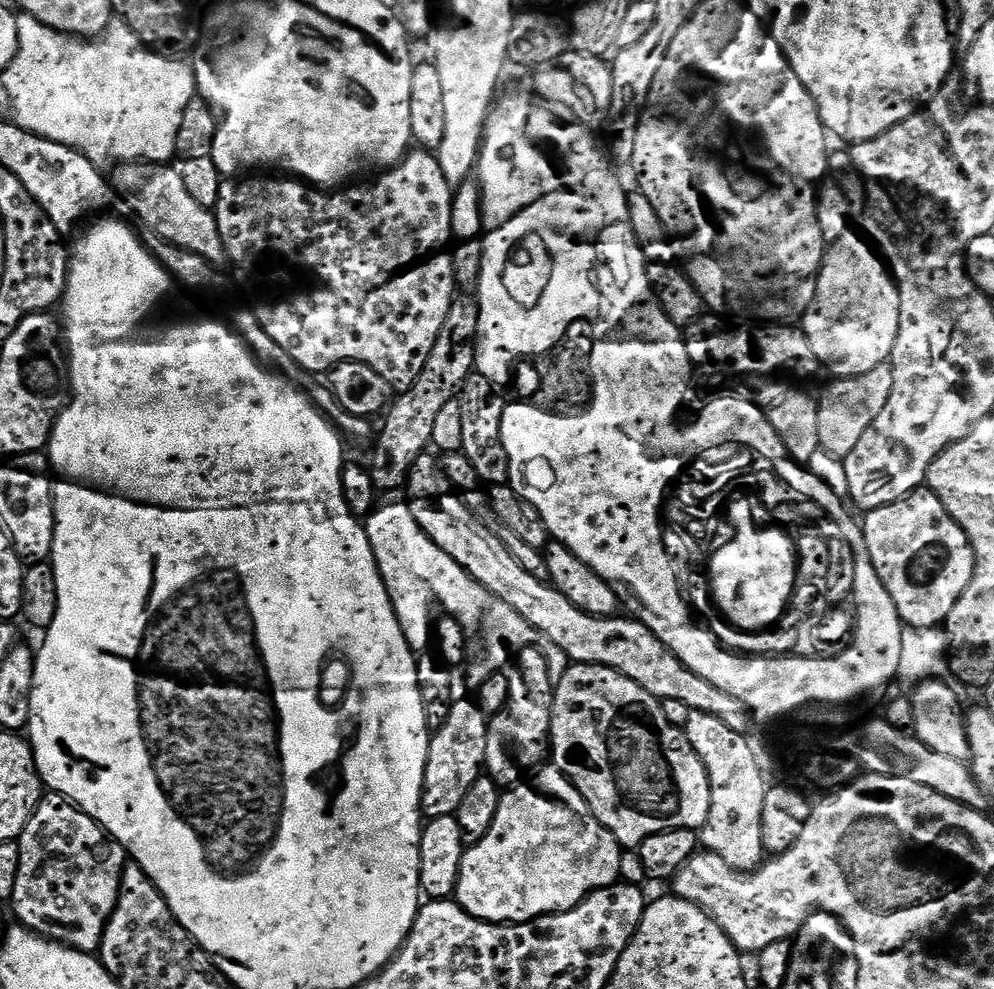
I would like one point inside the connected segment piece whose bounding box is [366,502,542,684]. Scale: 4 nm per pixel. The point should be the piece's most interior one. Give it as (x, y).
(420, 579)

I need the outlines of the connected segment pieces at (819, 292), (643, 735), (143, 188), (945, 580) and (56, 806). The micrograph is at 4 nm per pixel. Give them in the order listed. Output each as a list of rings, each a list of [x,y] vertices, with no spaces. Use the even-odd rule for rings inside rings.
[[[850,230],[827,245],[820,274],[816,277],[816,293],[808,311],[803,313],[802,331],[814,350],[817,361],[824,364],[836,378],[867,374],[874,366],[891,361],[894,342],[898,338],[900,321],[900,292],[892,273],[879,251],[859,231]]]
[[[572,664],[566,670],[566,674],[562,674],[562,678],[555,681],[554,688],[555,691],[552,693],[552,739],[550,741],[551,763],[578,790],[578,794],[582,794],[582,798],[590,806],[594,818],[598,818],[598,822],[602,826],[606,826],[606,830],[610,830],[610,834],[614,834],[621,849],[639,849],[640,844],[646,842],[646,838],[650,838],[650,834],[662,834],[666,830],[676,830],[677,828],[693,830],[703,828],[706,818],[710,814],[710,778],[706,766],[702,766],[702,758],[698,758],[694,746],[690,746],[683,730],[686,723],[689,722],[692,709],[684,702],[674,699],[659,701],[646,690],[642,690],[642,686],[638,686],[638,682],[634,682],[606,666],[597,664]]]
[[[171,163],[117,164],[111,169],[110,183],[118,193],[119,199],[121,196],[132,207],[133,214],[145,224],[143,227],[147,231],[158,234],[170,244],[206,258],[209,264],[220,266],[227,261],[225,246],[221,235],[218,234],[215,211],[201,206],[186,191],[179,167],[173,166]]]
[[[927,486],[898,502],[871,509],[865,516],[862,527],[870,562],[874,562],[882,586],[894,598],[901,621],[909,628],[939,629],[974,574],[976,559],[966,534]]]
[[[54,791],[40,797],[18,843],[18,882],[10,901],[17,921],[57,944],[95,953],[120,893],[126,863],[123,846],[97,820]]]

